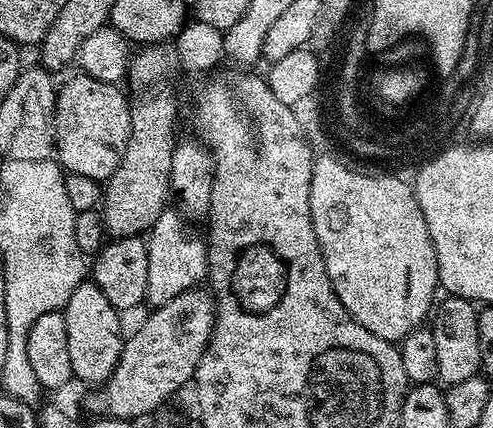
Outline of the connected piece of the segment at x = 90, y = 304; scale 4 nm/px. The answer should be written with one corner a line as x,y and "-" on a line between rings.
92,281
77,286
75,293
71,293
63,314
67,321
67,349
74,380
82,379
85,383
93,383
89,385
106,383
117,368
126,341
126,336
121,335
122,316
111,305
111,301
103,297
103,289
99,289

